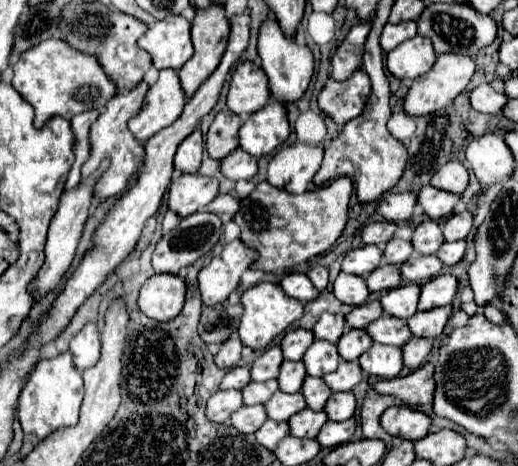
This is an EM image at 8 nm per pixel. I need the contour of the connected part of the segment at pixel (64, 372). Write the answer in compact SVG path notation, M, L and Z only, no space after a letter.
M64 352L56 358L38 360L26 386L18 396L18 420L26 434L36 434L38 440L46 438L50 432L62 426L74 426L78 422L80 404L84 398L82 376L72 362L72 354Z

